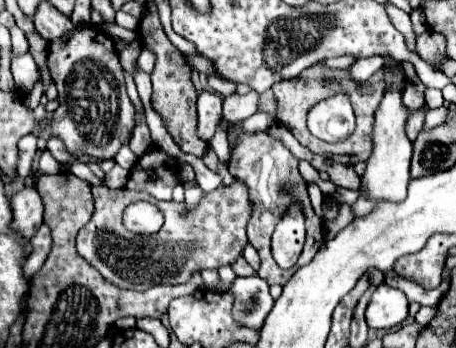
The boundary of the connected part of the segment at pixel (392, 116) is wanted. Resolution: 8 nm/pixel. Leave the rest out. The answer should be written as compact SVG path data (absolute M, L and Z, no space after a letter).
M385 61L385 81L389 85L389 91L385 93L379 109L375 113L375 121L373 126L373 155L367 161L367 169L365 169L365 177L363 179L363 187L369 193L369 199L359 197L357 203L353 205L353 213L355 217L363 217L367 213L371 213L371 209L375 207L377 201L403 201L403 197L407 195L407 185L409 185L409 163L411 163L411 141L405 135L405 123L411 115L409 109L405 109L405 105L401 103L401 83L405 81L405 73L401 69L399 63L393 61Z

